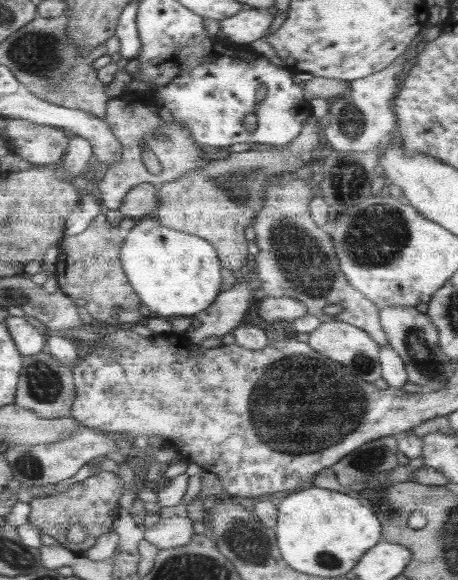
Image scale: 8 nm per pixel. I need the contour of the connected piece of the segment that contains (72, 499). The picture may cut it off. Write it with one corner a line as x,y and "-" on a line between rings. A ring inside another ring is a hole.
101,470
79,483
75,483
65,492
54,495
33,498
29,502
31,512
28,522
45,535
54,537
63,547
75,552
86,552
97,541
97,537
114,530
113,514
119,507
119,499
124,493
124,482
117,473
-
74,525
80,525
87,531
87,537
83,543
71,543
67,541
67,529

